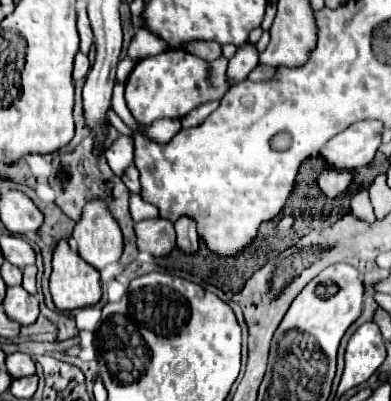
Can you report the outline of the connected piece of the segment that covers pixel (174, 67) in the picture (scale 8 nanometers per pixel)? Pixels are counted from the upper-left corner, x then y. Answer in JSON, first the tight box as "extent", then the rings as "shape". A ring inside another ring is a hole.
{"extent":[125,50,229,126],"shape":[[[165,50],[157,56],[147,56],[139,60],[125,84],[125,102],[133,118],[143,124],[151,126],[155,120],[161,118],[183,118],[193,108],[221,100],[223,94],[229,90],[227,78],[227,58],[219,56],[211,64],[203,58],[189,54],[187,50]],[[211,68],[211,70],[209,70]]]}

